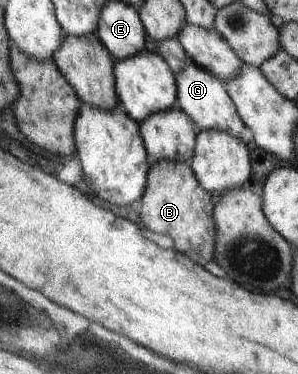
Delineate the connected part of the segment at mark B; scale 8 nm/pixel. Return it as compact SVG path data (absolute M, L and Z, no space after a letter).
M161 159L149 169L146 179L147 184L143 196L140 198L141 211L139 213L145 228L148 228L151 232L167 234L167 236L173 238L174 249L180 253L186 254L188 250L194 250L205 260L212 261L216 235L213 218L215 198L197 182L189 162Z

